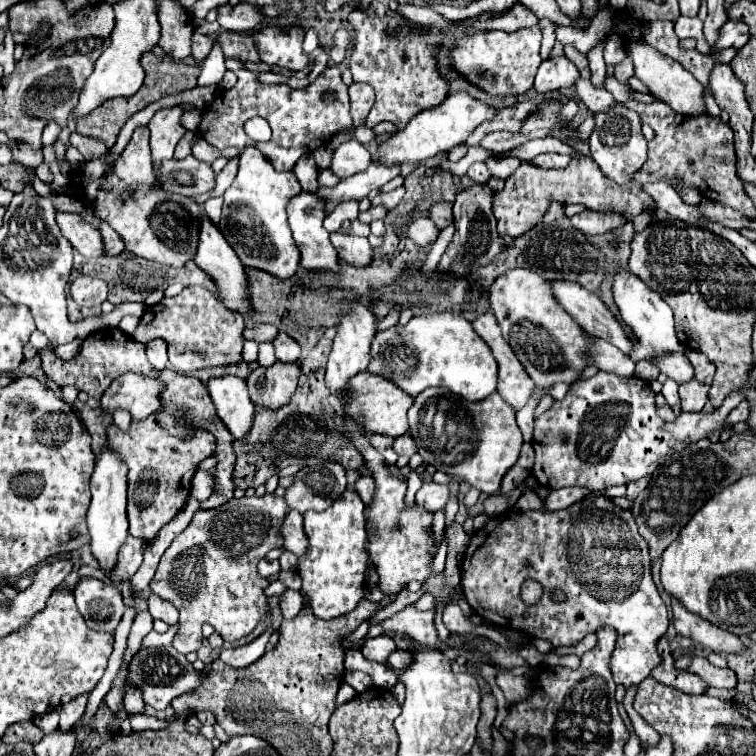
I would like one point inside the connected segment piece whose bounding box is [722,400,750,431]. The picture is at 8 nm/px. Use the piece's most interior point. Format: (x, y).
(741, 412)

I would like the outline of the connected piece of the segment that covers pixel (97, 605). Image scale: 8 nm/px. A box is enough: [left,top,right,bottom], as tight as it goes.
[74,577,124,633]

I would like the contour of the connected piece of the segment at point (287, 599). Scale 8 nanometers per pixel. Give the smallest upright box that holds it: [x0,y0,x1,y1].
[280,589,302,619]

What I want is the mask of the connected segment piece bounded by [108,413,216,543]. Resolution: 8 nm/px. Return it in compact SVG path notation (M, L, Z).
M154 413L142 421L132 421L128 431L110 425L108 439L128 465L128 533L150 543L184 507L198 465L216 453L216 437L206 429L196 429L188 439L172 437L158 425L158 415Z

